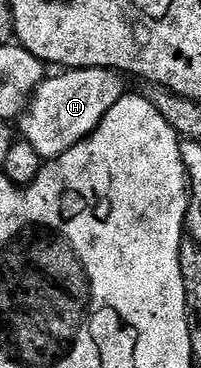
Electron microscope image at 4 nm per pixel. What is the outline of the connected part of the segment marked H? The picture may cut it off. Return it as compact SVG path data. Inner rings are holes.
M74 68L60 73L62 76L50 75L42 80L37 91L33 93L33 99L29 102L24 116L20 117L21 132L24 143L30 144L37 153L46 161L54 160L67 150L71 150L81 140L87 139L99 126L99 122L119 102L119 98L126 95L127 88L120 75L111 68Z

